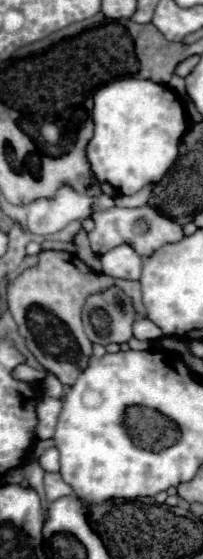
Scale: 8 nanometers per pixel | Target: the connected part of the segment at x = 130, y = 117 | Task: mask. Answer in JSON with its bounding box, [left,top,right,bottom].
[86,78,186,198]

